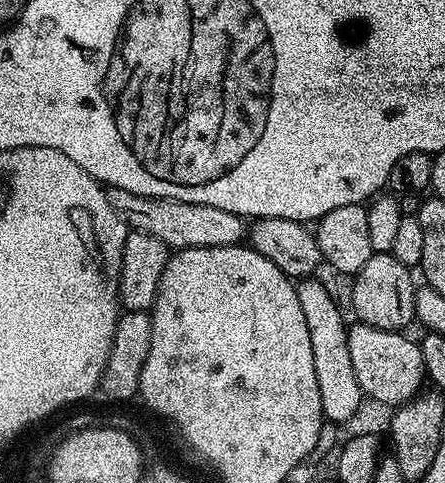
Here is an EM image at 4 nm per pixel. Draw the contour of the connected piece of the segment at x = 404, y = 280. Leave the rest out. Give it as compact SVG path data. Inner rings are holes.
M372 253L369 261L350 280L351 307L355 310L355 319L360 323L376 327L378 331L402 332L403 327L415 319L415 292L417 283L411 280L412 268L401 265L397 257L389 253Z

